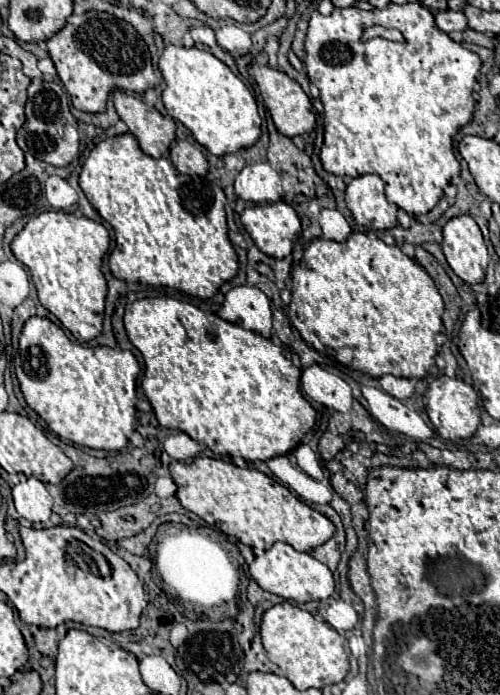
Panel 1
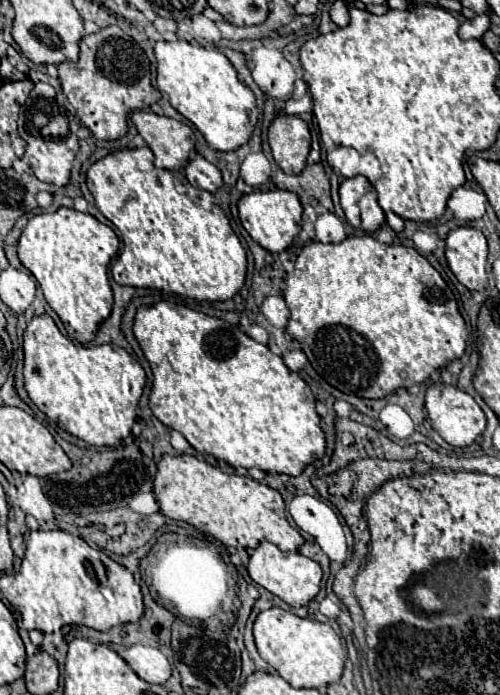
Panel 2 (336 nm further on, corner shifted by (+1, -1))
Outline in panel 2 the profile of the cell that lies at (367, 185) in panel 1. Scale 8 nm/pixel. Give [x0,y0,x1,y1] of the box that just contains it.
[340,176,384,232]

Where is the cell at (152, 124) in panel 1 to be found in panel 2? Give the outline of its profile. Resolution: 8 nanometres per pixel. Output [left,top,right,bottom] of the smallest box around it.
[132,110,194,170]

